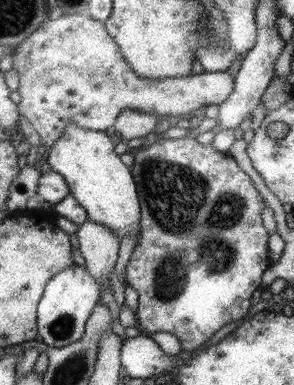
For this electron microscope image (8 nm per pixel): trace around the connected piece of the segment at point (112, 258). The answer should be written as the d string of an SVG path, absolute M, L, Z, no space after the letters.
M92 220L79 226L75 234L80 241L79 250L84 256L87 271L96 280L99 292L110 285L112 288L111 273L119 256L119 238L116 238L116 234L110 228Z

